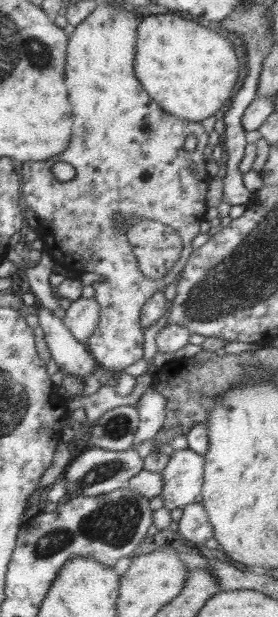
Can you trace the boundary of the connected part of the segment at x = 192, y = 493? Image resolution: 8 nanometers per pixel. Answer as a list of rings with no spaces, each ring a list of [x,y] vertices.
[[[191,449],[174,451],[162,470],[163,507],[172,511],[195,501],[201,494],[204,481],[205,459]]]

